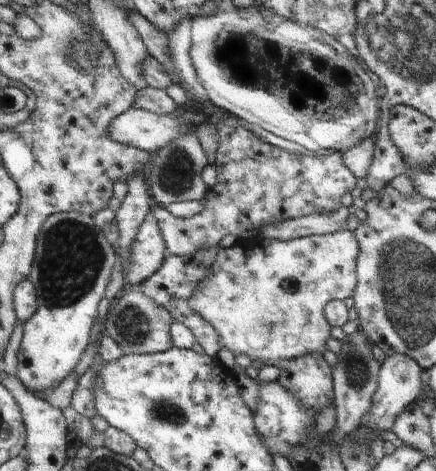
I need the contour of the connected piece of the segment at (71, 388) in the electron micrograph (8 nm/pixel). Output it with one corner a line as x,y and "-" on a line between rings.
74,370
72,374
68,374
68,378
62,378
60,382
56,382
56,384
52,384
52,386
46,386
44,390
32,390
32,388
28,388
26,384
24,384
24,388
26,388
32,396
36,396
38,400
48,402
50,406
54,406
54,408
58,408
58,410
62,412
62,410
66,410
66,408
74,408
72,400
74,400
74,392
78,390
80,380
82,380
82,376
78,376
76,370

